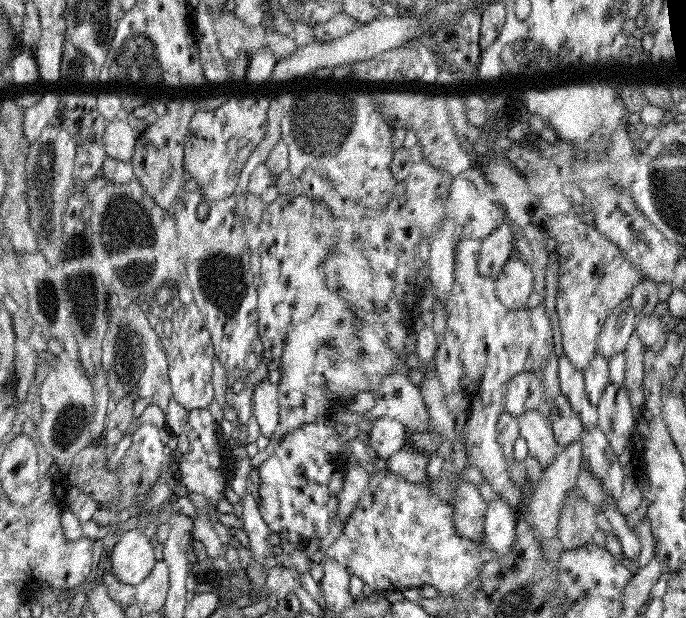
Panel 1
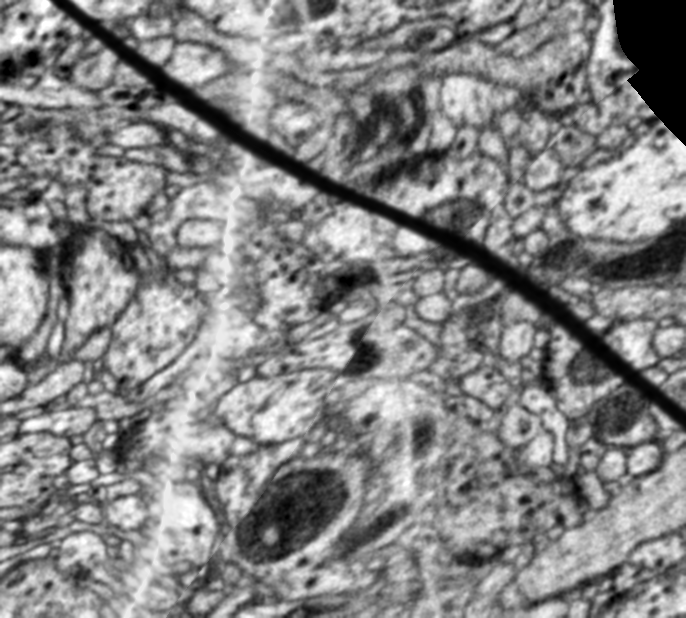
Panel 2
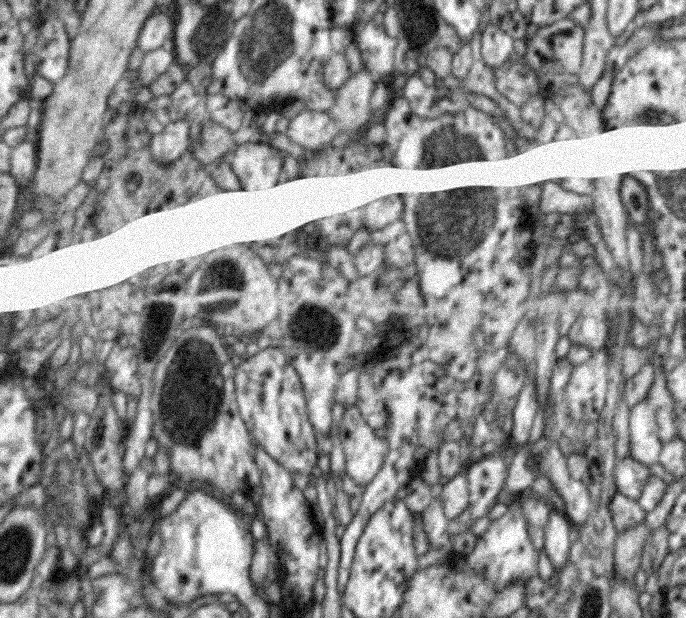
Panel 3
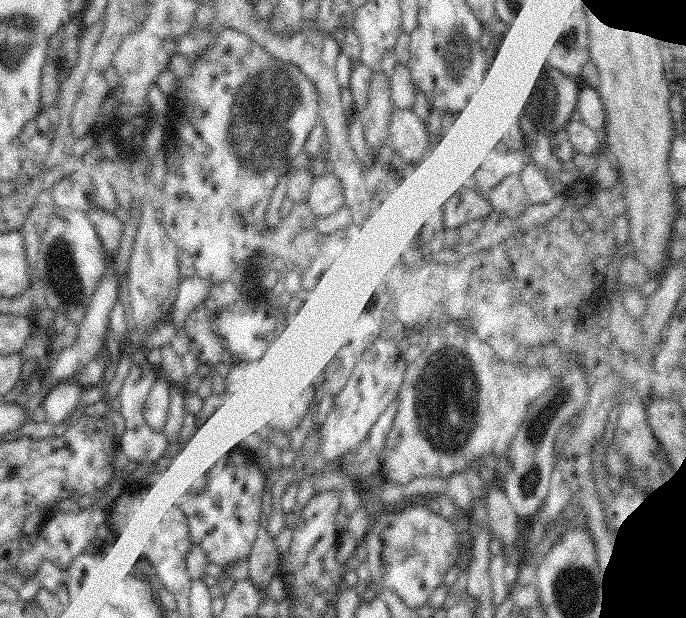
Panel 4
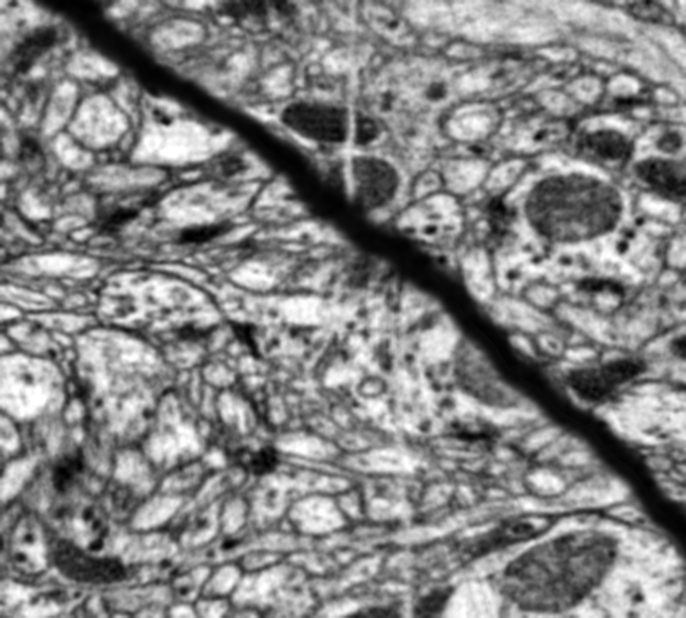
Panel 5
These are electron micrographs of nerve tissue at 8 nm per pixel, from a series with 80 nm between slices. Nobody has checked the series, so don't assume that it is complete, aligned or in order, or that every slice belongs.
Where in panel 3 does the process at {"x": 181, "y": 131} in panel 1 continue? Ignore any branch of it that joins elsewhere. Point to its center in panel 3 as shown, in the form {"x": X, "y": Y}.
{"x": 258, "y": 162}

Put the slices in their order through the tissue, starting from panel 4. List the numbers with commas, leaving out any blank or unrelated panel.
4, 2, 3, 5, 1

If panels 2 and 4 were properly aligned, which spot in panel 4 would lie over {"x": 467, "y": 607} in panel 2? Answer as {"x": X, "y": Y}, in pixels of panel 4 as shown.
{"x": 624, "y": 336}

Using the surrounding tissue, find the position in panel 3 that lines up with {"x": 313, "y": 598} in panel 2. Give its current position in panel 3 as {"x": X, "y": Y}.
{"x": 117, "y": 382}

